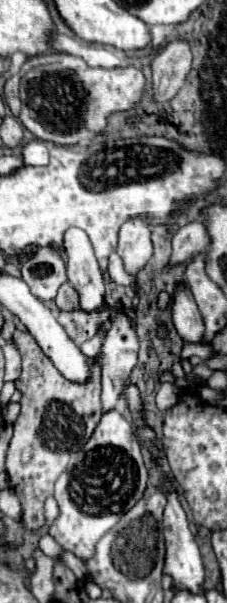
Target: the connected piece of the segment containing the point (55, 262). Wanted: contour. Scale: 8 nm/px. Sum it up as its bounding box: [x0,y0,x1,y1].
[21,249,67,299]

